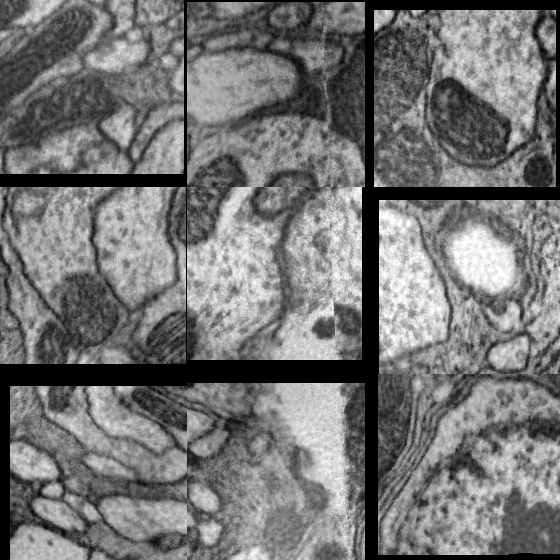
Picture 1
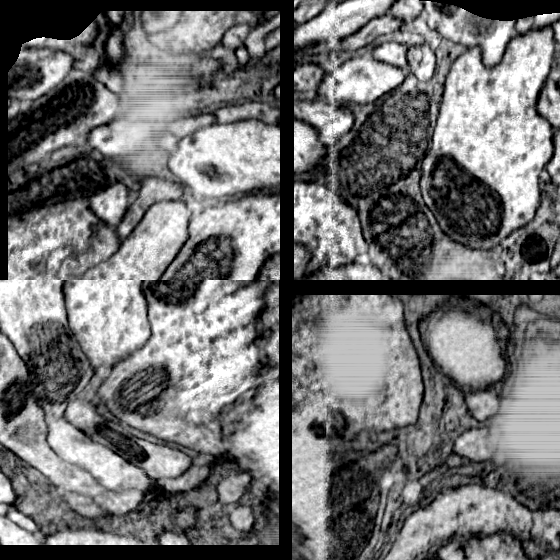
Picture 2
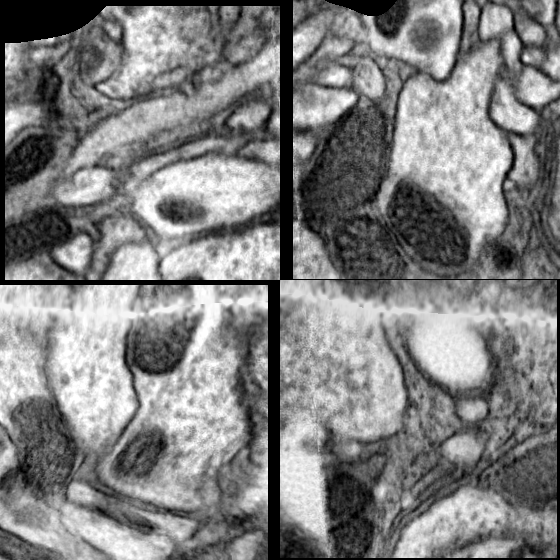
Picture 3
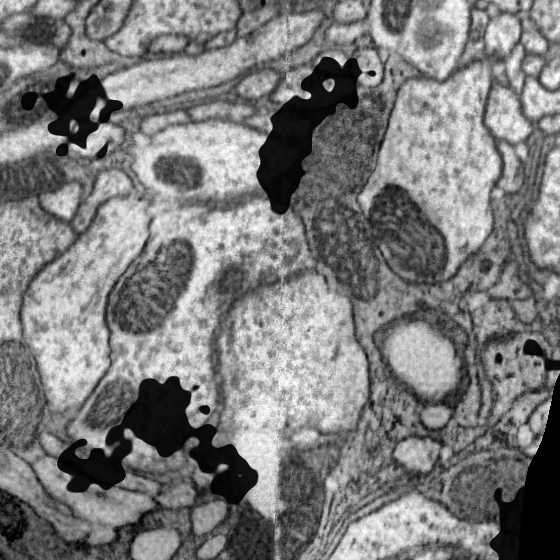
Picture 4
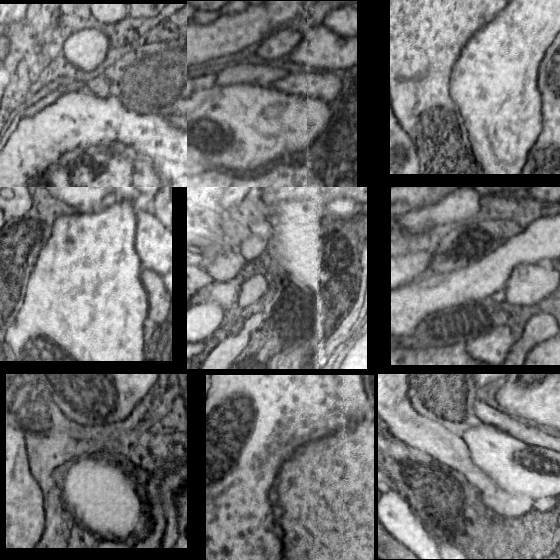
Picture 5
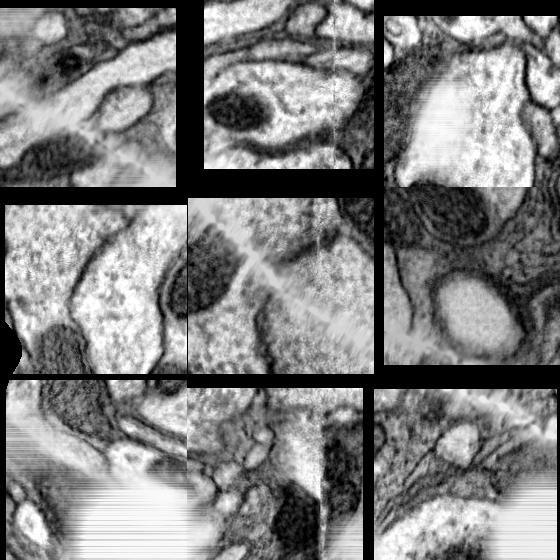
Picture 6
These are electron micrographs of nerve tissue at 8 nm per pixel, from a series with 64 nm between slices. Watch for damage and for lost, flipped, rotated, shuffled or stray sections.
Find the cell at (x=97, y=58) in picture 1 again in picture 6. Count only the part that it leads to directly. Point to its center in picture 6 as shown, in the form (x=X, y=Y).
(x=127, y=106)

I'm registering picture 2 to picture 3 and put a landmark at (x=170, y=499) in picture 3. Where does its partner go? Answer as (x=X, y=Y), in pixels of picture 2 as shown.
(x=170, y=431)

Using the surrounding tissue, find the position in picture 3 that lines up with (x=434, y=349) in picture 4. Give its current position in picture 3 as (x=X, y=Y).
(x=464, y=345)

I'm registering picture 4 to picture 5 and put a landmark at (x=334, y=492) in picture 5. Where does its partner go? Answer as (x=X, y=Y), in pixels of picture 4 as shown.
(x=271, y=341)

